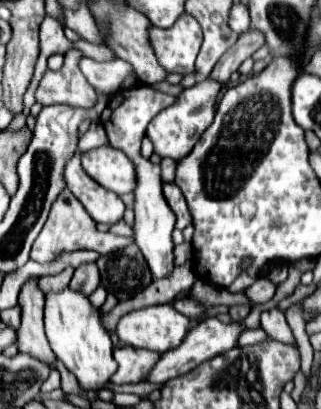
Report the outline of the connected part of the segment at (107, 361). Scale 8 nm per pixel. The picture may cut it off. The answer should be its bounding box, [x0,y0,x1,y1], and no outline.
[44,285,118,389]

